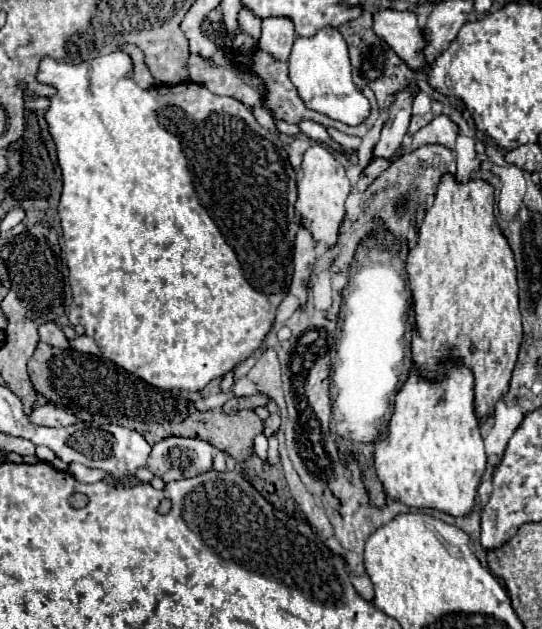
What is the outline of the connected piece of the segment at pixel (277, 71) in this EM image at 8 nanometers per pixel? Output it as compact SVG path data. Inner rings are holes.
M256 51L254 55L236 55L236 57L234 57L234 63L238 63L238 65L244 65L246 69L254 71L254 73L256 73L256 75L258 75L258 77L264 81L264 85L266 85L266 105L272 109L274 117L278 117L278 119L284 119L284 121L288 121L288 123L298 123L300 119L312 119L312 121L316 121L316 123L320 123L320 125L332 125L332 127L340 129L342 133L348 133L348 135L358 135L358 137L362 137L362 135L364 135L368 129L372 129L372 125L374 125L374 123L376 123L376 119L380 117L380 113L378 113L378 105L376 105L376 99L374 99L374 93L372 93L368 87L364 87L364 89L362 89L362 93L364 93L364 95L370 99L370 105L372 105L370 117L368 117L366 121L362 121L360 125L356 125L356 127L348 127L348 125L344 125L344 123L340 123L340 121L328 119L326 115L320 115L320 113L312 111L312 109L304 107L304 101L300 99L300 95L298 95L296 87L292 87L292 81L288 79L288 65L286 65L286 63L272 59L272 57L270 57L270 55L266 55L264 51Z

